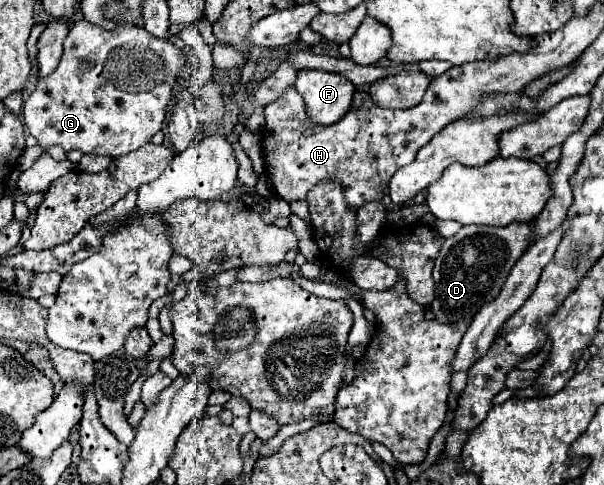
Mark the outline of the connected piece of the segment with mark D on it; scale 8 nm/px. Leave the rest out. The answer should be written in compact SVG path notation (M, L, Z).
M508 224L502 228L490 228L490 226L462 226L452 238L446 238L440 250L440 258L436 258L434 266L434 282L436 282L436 298L430 306L438 322L460 322L466 316L474 316L482 304L496 298L502 290L504 280L508 278L512 266L516 260L524 254L524 250L530 244L530 230L532 224Z

